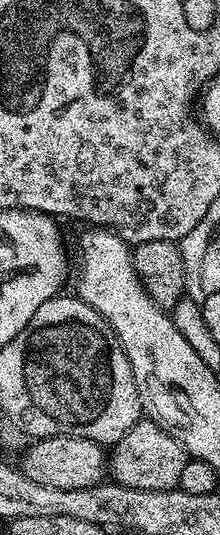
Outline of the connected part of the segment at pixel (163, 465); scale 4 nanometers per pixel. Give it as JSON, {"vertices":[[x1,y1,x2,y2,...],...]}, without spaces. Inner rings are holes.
{"vertices":[[140,419,110,450,109,477,114,484,130,489,174,489,178,486,181,471,188,459,189,455,183,450,183,445,177,443,177,439,169,435,162,425,150,419]]}

